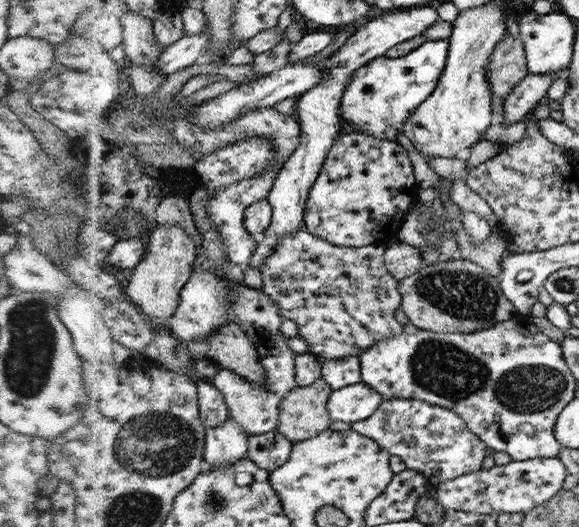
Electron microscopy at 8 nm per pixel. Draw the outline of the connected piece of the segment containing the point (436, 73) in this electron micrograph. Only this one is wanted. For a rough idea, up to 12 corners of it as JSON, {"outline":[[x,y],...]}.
{"outline":[[448,39],[353,74],[340,113],[396,139],[437,88]]}

